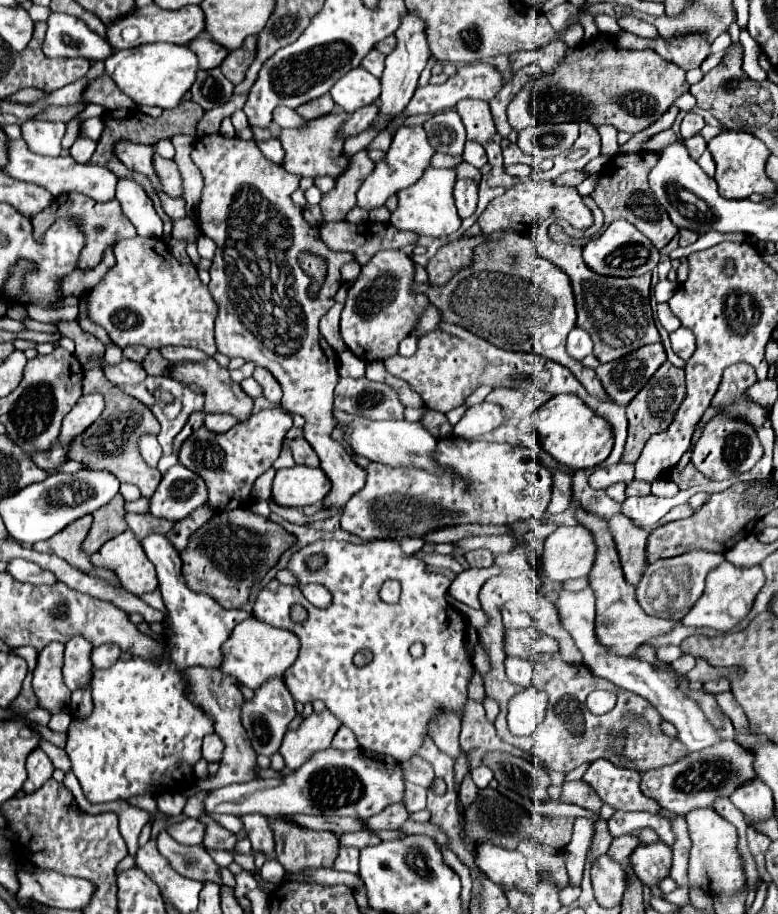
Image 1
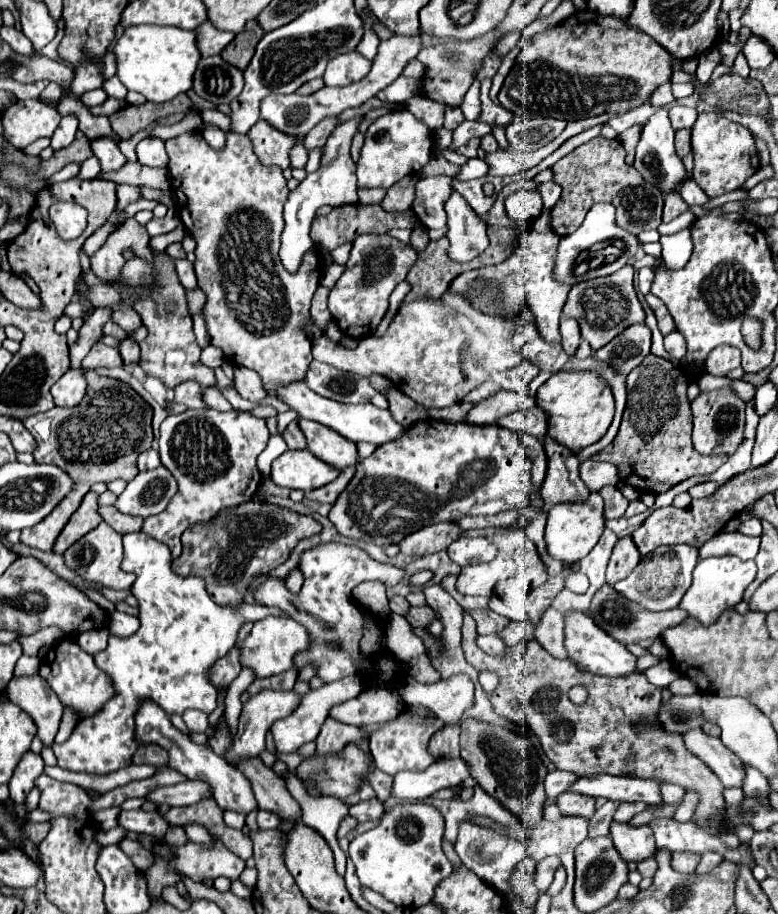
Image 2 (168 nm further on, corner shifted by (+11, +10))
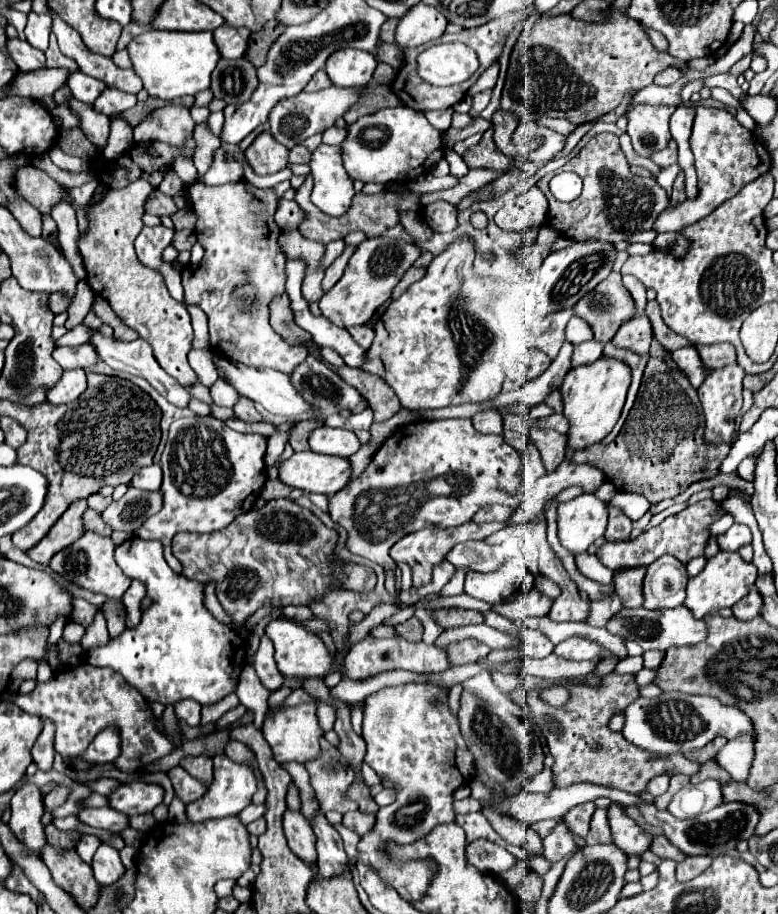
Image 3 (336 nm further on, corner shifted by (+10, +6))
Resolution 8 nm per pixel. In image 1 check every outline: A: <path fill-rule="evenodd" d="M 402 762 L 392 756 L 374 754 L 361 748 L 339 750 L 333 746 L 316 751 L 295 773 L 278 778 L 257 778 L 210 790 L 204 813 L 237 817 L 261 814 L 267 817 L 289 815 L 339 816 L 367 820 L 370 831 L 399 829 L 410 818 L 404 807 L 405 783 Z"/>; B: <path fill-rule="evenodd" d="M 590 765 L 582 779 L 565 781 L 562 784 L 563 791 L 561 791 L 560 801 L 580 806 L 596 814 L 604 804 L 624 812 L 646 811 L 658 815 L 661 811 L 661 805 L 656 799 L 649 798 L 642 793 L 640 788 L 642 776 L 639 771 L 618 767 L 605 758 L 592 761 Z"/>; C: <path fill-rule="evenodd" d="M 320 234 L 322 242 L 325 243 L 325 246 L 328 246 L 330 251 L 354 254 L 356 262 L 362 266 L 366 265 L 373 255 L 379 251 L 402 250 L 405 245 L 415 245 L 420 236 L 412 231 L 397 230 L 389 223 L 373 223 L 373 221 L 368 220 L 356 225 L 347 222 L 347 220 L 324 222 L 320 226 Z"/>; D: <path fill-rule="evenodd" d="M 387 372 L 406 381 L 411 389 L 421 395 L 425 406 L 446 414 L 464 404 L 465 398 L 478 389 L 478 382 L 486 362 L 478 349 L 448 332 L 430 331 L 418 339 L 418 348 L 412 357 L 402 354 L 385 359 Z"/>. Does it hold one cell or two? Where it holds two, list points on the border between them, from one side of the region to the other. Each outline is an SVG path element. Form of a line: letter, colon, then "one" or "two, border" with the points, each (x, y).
A: two, border (402, 802), (389, 804), (383, 810), (373, 814), (368, 820)
B: two, border (583, 778), (594, 791), (604, 803)
C: one
D: one

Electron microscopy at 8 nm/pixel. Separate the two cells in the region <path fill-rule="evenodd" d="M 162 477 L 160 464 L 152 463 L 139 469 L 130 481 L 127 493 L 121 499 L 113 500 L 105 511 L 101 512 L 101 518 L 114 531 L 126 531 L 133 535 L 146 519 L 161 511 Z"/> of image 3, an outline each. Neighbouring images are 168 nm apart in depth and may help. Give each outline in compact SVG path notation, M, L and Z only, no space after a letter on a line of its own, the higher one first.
M152 463L142 467L139 472L133 476L130 486L143 491L160 490L162 484L162 468L160 464Z
M128 486L128 491L121 499L113 500L101 512L101 518L114 531L126 531L134 534L146 519L159 513L163 507L163 492L161 490L143 491Z

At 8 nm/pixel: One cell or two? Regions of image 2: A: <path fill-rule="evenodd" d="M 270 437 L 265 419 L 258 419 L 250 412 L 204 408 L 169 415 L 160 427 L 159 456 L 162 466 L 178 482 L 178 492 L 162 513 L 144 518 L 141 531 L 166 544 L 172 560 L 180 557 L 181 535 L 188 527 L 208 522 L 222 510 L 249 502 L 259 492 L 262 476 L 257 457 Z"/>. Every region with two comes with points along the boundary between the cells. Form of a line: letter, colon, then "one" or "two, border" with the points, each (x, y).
A: one

